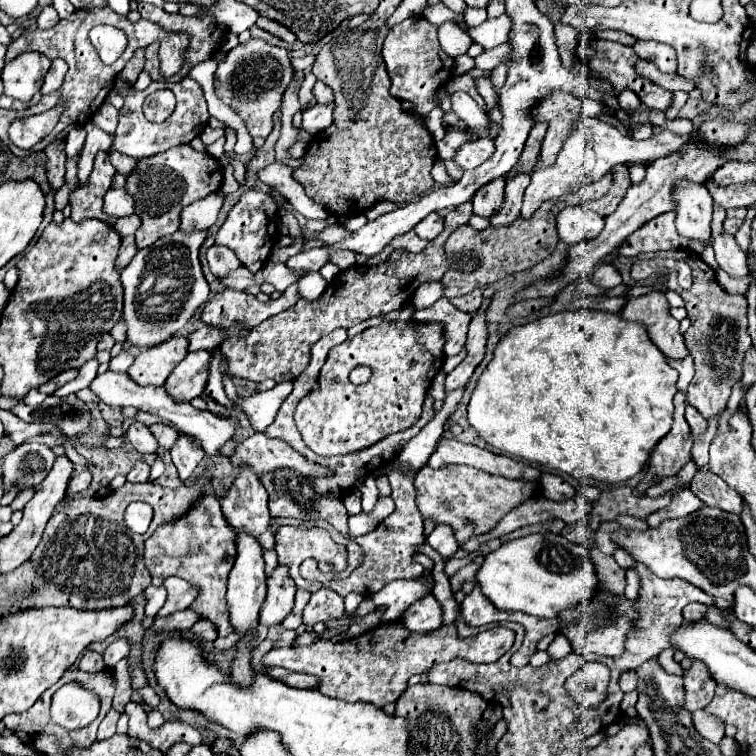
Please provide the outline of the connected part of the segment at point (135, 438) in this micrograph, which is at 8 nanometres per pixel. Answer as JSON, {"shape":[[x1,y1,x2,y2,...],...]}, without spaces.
{"shape":[[135,422,129,430,127,436,133,444,133,448,141,454,157,454,157,440,155,436,149,432,149,428,145,428,141,422]]}

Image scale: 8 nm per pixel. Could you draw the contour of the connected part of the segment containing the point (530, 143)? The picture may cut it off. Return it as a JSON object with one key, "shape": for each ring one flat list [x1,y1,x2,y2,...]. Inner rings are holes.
{"shape":[[545,122,535,124,535,126,531,128,529,140,525,142,525,148,523,148,521,156,519,156,519,162,515,164,515,170,517,170,517,172,529,172,529,170,539,162,539,148,541,148,545,130,547,130,547,124,545,124]]}

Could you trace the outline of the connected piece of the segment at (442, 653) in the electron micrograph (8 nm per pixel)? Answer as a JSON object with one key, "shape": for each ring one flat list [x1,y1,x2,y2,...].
{"shape":[[397,622,377,626,357,638,349,638,343,642,313,642,309,646,293,646,293,648,273,648,263,656,263,666,285,666,295,672,307,672,321,678,319,692,325,696,349,696,349,702,369,702,375,708,385,708,395,702,403,690,407,688,407,680,415,674,427,672,431,664,449,662,455,658,463,658,469,662,495,662,497,658,483,658,483,654,497,654,499,658,513,646,515,634,509,628,499,628,499,640,495,628,475,634,467,640,457,636,455,624,443,626,429,634,405,632,405,628]]}

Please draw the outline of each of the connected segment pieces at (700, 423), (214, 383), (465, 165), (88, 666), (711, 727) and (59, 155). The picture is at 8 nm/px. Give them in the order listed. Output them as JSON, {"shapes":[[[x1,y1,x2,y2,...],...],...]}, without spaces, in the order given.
{"shapes":[[[687,406,687,410,685,410,685,420,687,420,687,424,691,426,693,436,699,436,701,432,707,430,707,420,705,420,705,418,701,416,701,412,699,412,697,408,693,408,693,406]],[[215,346,211,350,211,368,209,368,209,378,207,378,207,386,203,390,203,396,213,398,215,402,231,408,233,402,227,398,225,390,223,390,223,382,221,382,221,370,219,370,219,346]],[[479,138,475,142,465,142,457,150,453,162,463,170,471,170,471,168,483,164,483,160,487,160,487,156,491,156,491,152,493,152,493,140,491,138]],[[85,652,85,656,79,662,79,670,83,670,83,672,103,672,105,668,107,666,99,652]],[[705,710,693,712,693,726,705,740,709,740,713,744,719,744,725,738,725,724,721,722,721,718,717,718]],[[56,140,49,144,44,152,47,160,45,163,46,177,52,188,59,190,65,181,65,144,62,140]]]}

